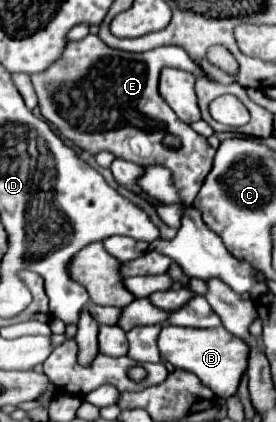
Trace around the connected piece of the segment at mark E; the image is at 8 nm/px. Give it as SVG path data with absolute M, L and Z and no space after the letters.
M86 35L80 41L72 41L66 45L64 53L42 73L34 73L32 85L38 95L40 115L60 133L62 139L72 143L74 147L88 151L90 155L98 155L100 151L108 151L120 159L132 161L136 165L164 165L172 171L172 181L178 189L178 195L186 207L190 207L204 183L208 171L214 165L216 149L208 145L208 141L194 133L188 123L182 123L176 113L164 103L158 93L158 77L164 67L180 67L180 69L196 69L190 61L188 53L176 45L156 47L144 53L128 53L120 49L108 47L100 41L98 35Z

